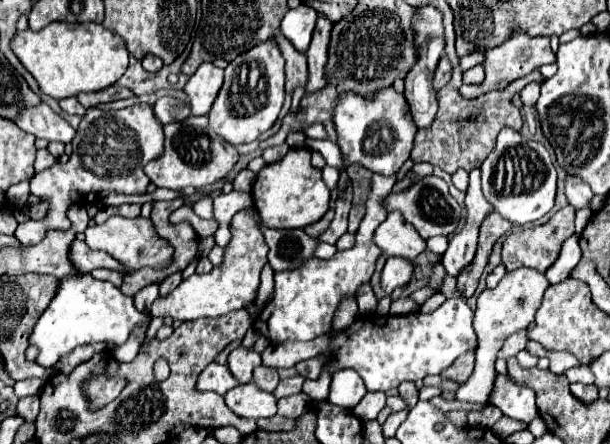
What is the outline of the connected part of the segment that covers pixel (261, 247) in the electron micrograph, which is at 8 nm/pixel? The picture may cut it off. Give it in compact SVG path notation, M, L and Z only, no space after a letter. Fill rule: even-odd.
M255 207L241 209L235 213L231 221L231 241L225 247L223 263L213 267L213 271L197 275L193 273L185 281L181 281L179 287L175 287L171 293L157 297L151 307L151 317L171 317L179 321L191 321L191 319L215 319L225 313L245 309L257 299L259 291L259 275L261 269L267 265L267 243L263 237L263 231L257 223Z

